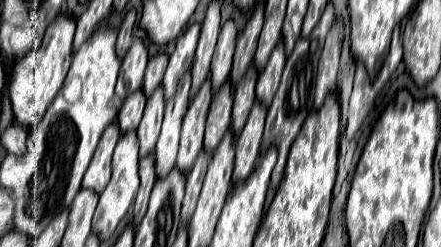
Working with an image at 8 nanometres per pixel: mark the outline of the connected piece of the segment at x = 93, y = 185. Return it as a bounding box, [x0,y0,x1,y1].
[82,123,120,193]

